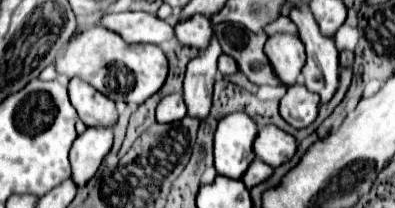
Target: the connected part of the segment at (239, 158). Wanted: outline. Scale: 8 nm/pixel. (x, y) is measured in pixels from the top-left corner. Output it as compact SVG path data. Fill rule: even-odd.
M246 113L226 115L214 135L214 163L218 175L240 179L256 159L252 143L258 135L256 123Z

